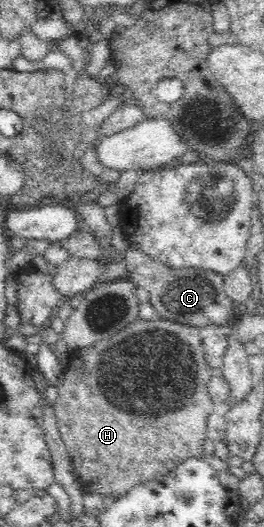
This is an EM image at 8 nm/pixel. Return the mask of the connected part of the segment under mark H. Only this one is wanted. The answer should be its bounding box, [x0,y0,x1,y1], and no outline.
[53,318,218,497]

